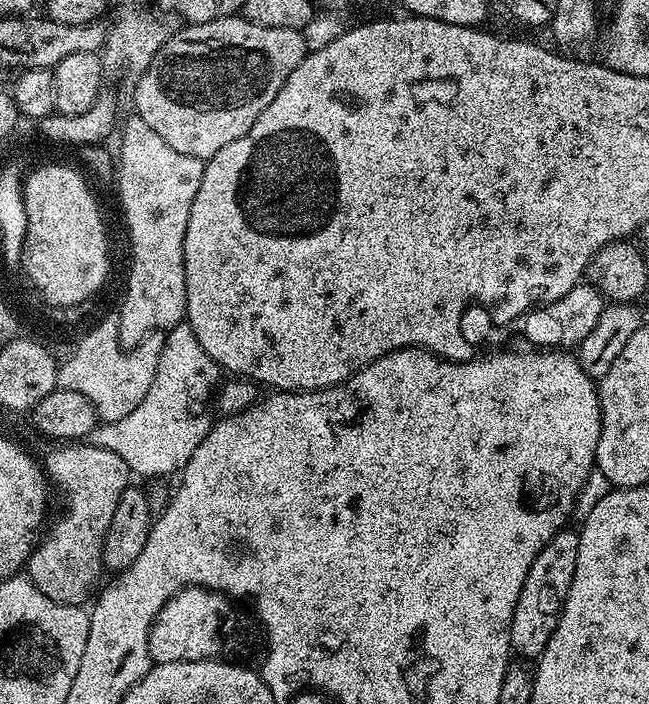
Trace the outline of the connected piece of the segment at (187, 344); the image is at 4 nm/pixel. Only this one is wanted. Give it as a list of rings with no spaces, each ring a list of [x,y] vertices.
[[[181,322],[171,329],[164,337],[164,349],[160,355],[160,361],[158,362],[158,370],[156,371],[156,377],[154,382],[150,386],[150,390],[146,394],[146,398],[142,398],[142,402],[134,410],[130,410],[130,414],[126,414],[126,418],[121,420],[113,420],[111,422],[104,422],[97,426],[90,437],[91,443],[97,444],[100,448],[111,450],[112,453],[118,454],[118,458],[122,458],[122,462],[126,462],[126,466],[137,477],[139,476],[168,476],[179,473],[188,463],[190,458],[194,454],[194,450],[198,450],[198,446],[202,442],[202,438],[206,438],[208,429],[210,427],[210,420],[204,417],[204,411],[207,410],[208,404],[210,408],[210,401],[213,399],[214,393],[217,391],[218,385],[222,380],[222,369],[220,365],[209,358],[206,354],[206,350],[202,350],[202,346],[198,342],[198,338],[194,334],[194,330],[187,324],[187,322]]]

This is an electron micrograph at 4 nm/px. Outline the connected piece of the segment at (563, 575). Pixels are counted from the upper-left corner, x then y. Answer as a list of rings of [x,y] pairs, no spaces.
[[[568,531],[556,532],[554,538],[550,538],[550,542],[546,542],[546,546],[542,546],[538,558],[534,558],[534,562],[526,574],[522,594],[518,594],[518,602],[512,615],[512,629],[508,633],[512,639],[513,649],[521,657],[540,657],[546,650],[560,621],[564,603],[570,594],[570,586],[578,562],[578,542],[580,541],[579,531]]]

